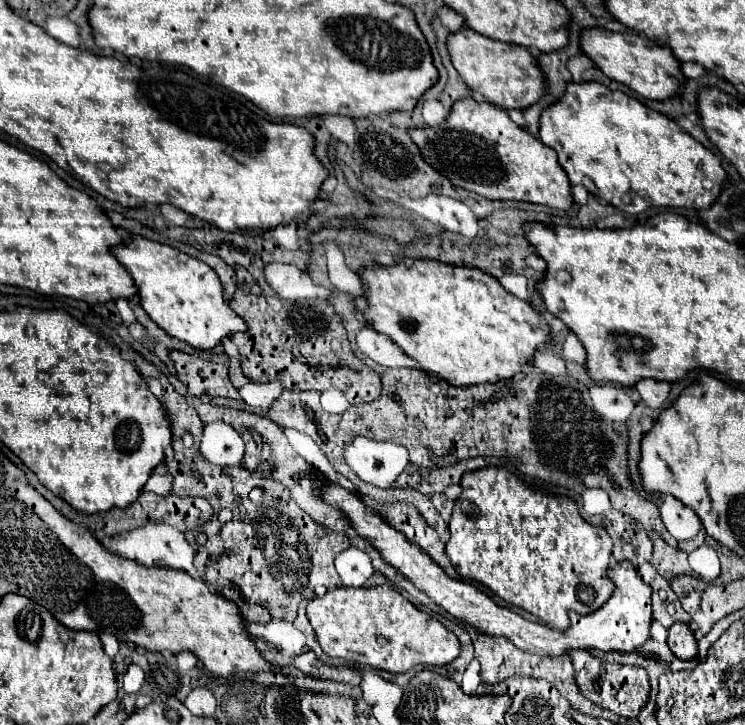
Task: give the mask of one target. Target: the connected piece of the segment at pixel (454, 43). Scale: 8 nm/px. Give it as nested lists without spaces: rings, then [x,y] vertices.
[[[462,27],[460,31],[448,35],[446,49],[454,69],[460,73],[464,83],[496,107],[526,109],[536,103],[544,93],[544,75],[536,65],[536,57],[532,57],[520,45],[494,41],[468,27]]]

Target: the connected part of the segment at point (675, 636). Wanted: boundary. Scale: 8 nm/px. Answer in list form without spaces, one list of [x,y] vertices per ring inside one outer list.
[[[674,623],[668,629],[668,645],[678,659],[696,659],[696,637],[686,623]]]

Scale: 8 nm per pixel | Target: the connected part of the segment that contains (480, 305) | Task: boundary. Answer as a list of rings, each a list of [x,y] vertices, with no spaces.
[[[416,259],[410,267],[406,267],[402,261],[396,263],[396,265],[390,265],[390,267],[366,267],[360,273],[360,279],[362,279],[362,297],[364,297],[366,305],[364,305],[364,309],[358,309],[358,311],[364,317],[366,325],[372,327],[376,333],[388,335],[410,359],[420,363],[420,369],[426,375],[430,375],[434,379],[442,379],[442,381],[446,381],[454,387],[470,387],[470,385],[480,385],[480,383],[498,383],[498,381],[504,381],[504,379],[512,379],[516,373],[522,371],[522,365],[534,355],[534,351],[548,337],[548,333],[540,325],[540,313],[534,311],[528,305],[528,301],[516,299],[514,295],[504,291],[504,287],[498,283],[498,279],[494,279],[492,275],[488,275],[480,269],[474,269],[474,267],[456,267],[456,265],[440,263],[440,261],[434,261],[434,259]]]

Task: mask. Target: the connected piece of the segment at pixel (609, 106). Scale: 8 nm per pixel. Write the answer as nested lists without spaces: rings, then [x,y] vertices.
[[[596,81],[566,83],[564,97],[554,101],[540,115],[540,141],[556,149],[558,163],[572,185],[584,185],[594,197],[632,215],[650,207],[708,209],[718,197],[722,183],[728,179],[720,157],[694,141],[672,119],[642,105],[638,99],[628,97],[622,91],[610,91]]]

